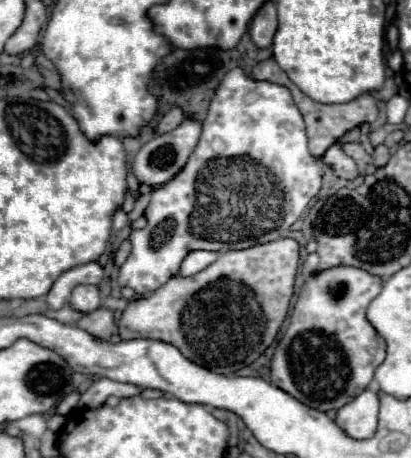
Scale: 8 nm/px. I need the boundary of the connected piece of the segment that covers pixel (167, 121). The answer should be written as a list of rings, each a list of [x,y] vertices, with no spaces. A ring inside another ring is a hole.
[[[171,108],[167,114],[163,114],[163,116],[159,118],[157,128],[155,128],[155,134],[165,134],[165,132],[177,128],[183,118],[185,118],[185,116],[183,116],[183,112],[181,112],[179,108]]]

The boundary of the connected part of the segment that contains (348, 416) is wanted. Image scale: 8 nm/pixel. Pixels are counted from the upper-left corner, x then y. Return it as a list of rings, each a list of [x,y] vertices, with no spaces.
[[[363,390],[363,394],[355,396],[347,406],[337,410],[335,424],[351,438],[365,440],[371,438],[377,430],[377,414],[379,414],[379,396],[375,390]]]

